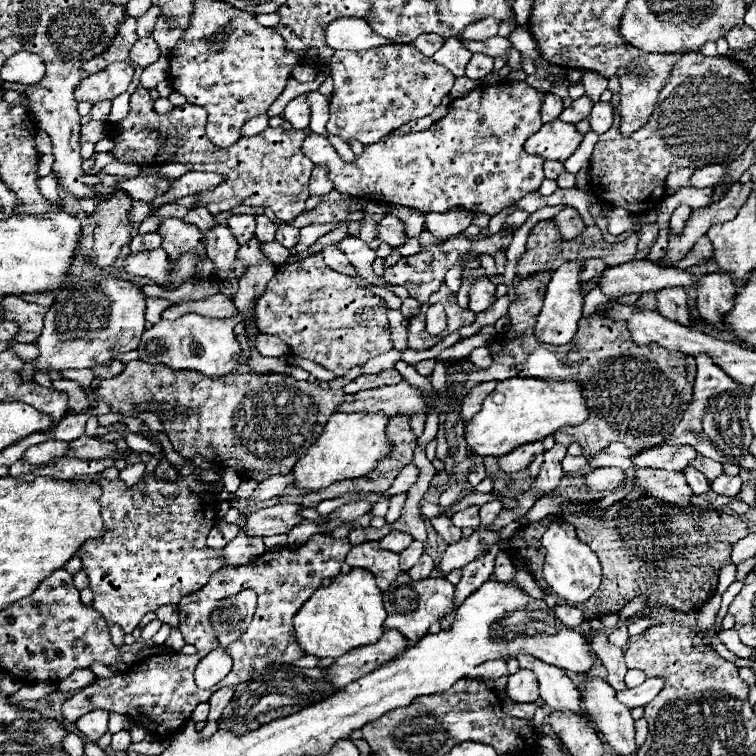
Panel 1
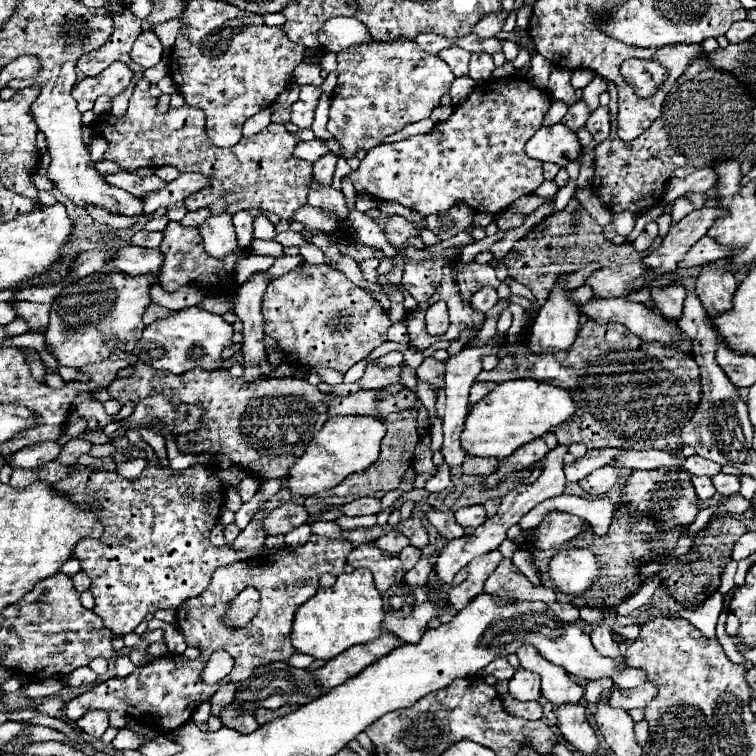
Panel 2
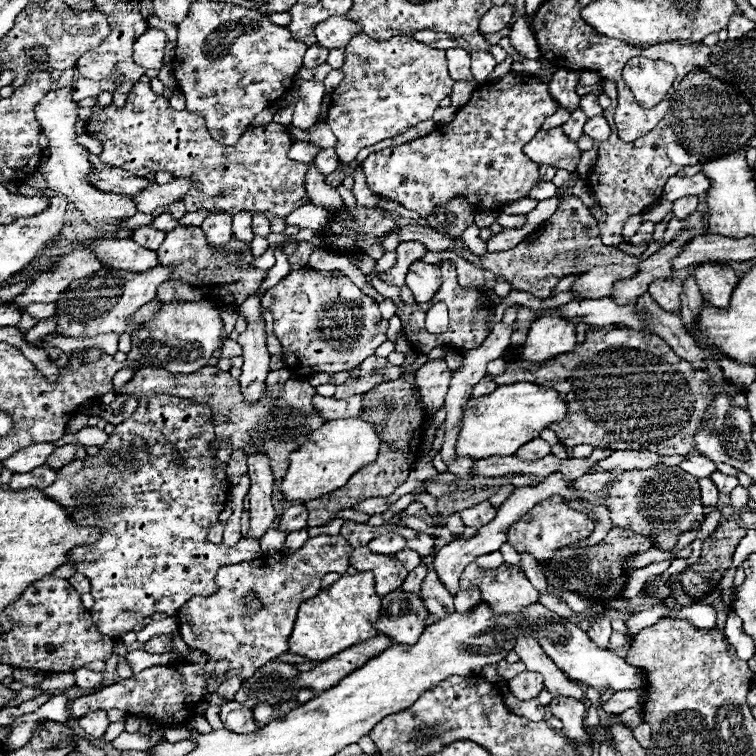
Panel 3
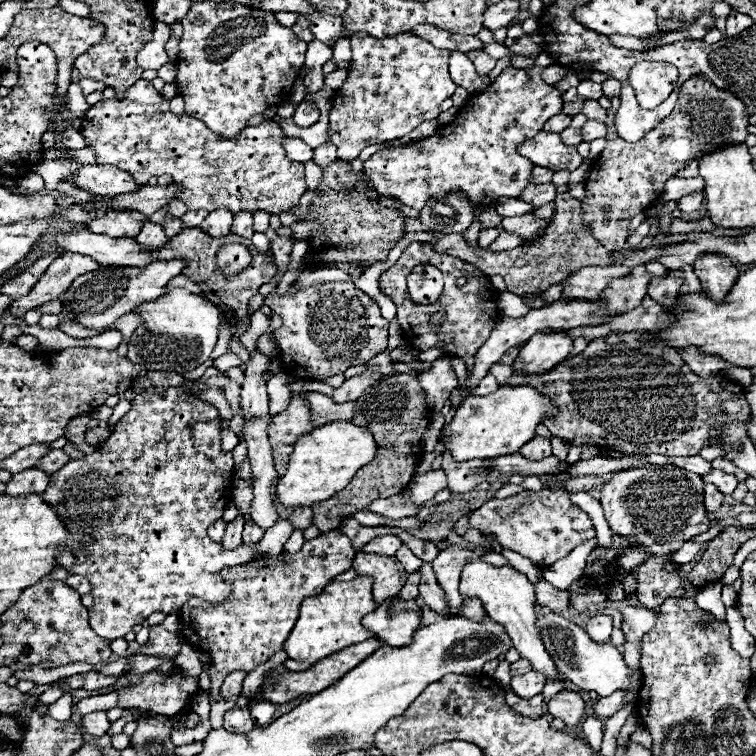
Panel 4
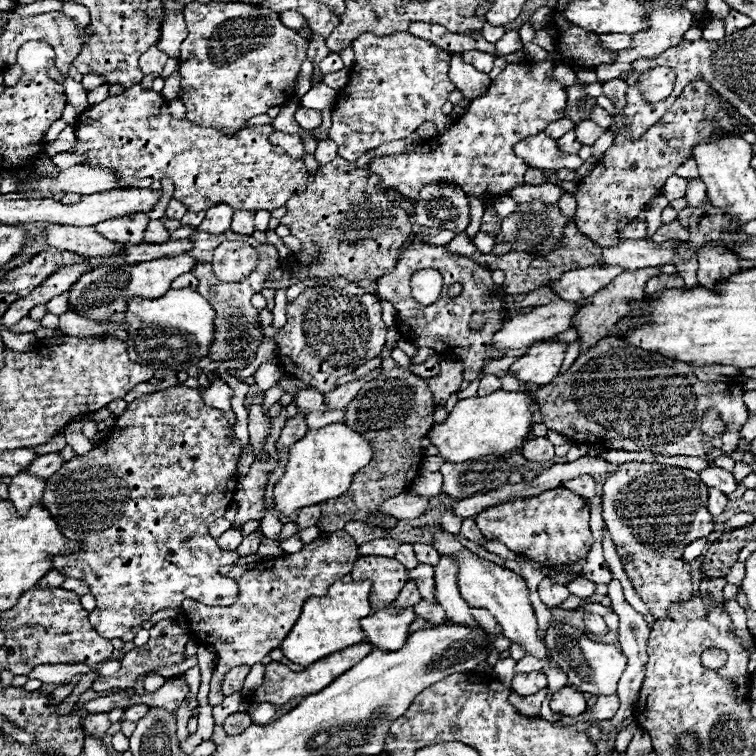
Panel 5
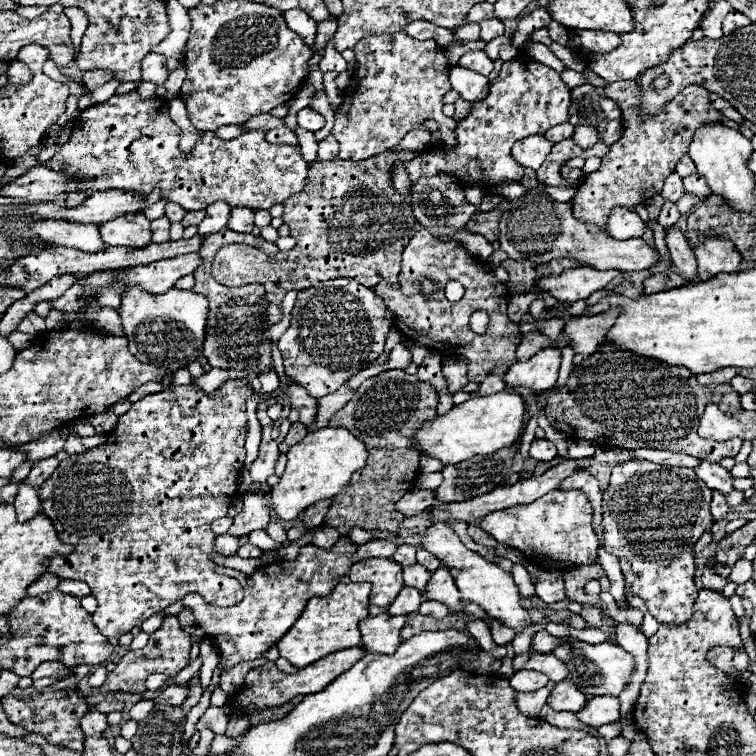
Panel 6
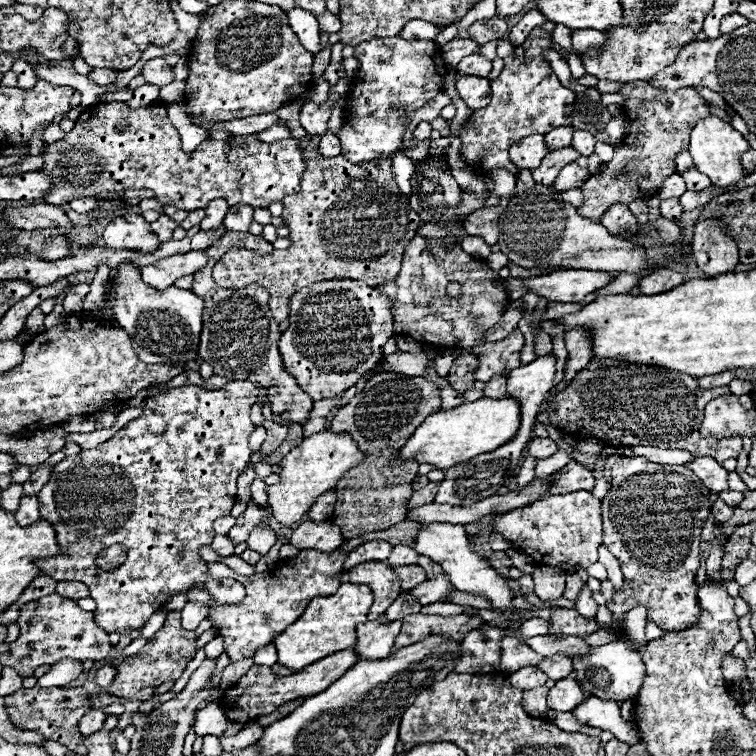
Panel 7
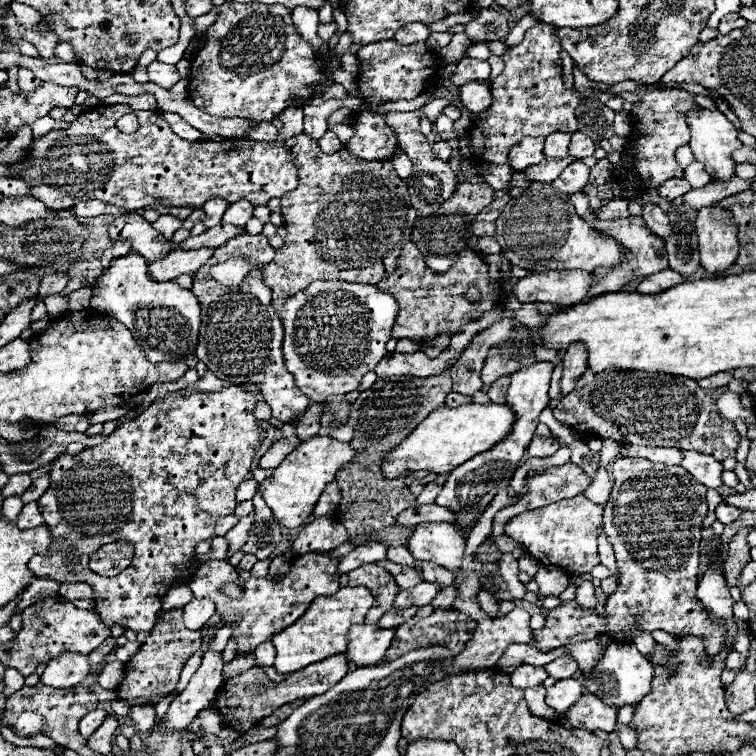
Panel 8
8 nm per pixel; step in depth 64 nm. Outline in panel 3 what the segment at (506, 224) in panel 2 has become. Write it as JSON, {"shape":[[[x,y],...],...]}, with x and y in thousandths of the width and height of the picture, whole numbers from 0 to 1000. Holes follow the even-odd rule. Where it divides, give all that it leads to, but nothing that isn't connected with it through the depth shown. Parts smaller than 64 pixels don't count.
{"shape":[[[661,283],[659,286],[659,296],[664,302],[693,302],[696,296],[696,286],[675,286],[675,283]]]}

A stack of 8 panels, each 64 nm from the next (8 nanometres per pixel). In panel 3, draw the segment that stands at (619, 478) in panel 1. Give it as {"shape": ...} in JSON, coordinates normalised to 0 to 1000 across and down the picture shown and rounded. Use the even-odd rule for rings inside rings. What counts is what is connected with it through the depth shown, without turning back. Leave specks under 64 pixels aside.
{"shape":[[[786,624],[786,627],[772,627],[772,630],[762,632],[757,638],[757,643],[762,648],[788,651],[788,648],[799,648],[810,635],[812,635],[812,624]]]}

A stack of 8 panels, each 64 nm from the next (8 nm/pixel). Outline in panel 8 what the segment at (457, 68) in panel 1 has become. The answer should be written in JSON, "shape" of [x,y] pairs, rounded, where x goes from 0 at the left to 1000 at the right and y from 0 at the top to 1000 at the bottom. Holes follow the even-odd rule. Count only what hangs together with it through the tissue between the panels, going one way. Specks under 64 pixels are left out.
{"shape":[[[619,108],[608,114],[608,132],[622,148],[638,148],[651,138],[648,116],[635,108]]]}

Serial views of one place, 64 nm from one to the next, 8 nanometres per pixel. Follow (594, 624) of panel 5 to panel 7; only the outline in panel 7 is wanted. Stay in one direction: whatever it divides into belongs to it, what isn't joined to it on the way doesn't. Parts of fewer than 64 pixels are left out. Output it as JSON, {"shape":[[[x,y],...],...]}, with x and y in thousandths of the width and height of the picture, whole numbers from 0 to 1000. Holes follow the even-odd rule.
{"shape":[[[772,775],[772,778],[770,778],[770,783],[767,783],[765,794],[762,794],[762,807],[765,807],[770,815],[775,815],[775,817],[788,815],[791,799],[786,796],[786,791],[783,791],[783,780],[780,780],[778,775]]]}

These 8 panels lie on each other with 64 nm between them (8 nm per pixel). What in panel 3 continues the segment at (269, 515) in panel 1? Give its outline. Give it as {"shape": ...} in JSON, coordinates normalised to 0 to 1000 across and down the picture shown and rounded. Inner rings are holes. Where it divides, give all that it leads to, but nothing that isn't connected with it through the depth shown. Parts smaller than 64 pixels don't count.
{"shape":[[[402,667],[394,669],[384,669],[376,675],[376,680],[370,683],[370,698],[373,701],[399,701],[407,696],[407,675]]]}

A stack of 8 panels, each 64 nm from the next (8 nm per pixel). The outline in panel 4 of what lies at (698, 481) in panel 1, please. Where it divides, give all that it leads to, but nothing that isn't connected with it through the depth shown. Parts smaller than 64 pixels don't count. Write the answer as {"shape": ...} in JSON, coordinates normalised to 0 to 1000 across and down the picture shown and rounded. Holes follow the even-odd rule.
{"shape":[[[934,640],[931,643],[931,669],[934,669],[934,675],[947,677],[947,675],[952,675],[955,664],[958,664],[958,653],[952,653],[952,648],[947,648],[947,643]]]}

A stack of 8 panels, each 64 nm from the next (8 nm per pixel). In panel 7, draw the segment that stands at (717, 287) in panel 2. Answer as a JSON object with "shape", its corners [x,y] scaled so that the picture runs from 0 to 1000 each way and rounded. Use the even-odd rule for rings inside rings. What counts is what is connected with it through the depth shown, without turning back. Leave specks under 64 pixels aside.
{"shape":[[[929,288],[918,302],[918,344],[934,365],[968,360],[976,349],[976,328],[955,288]]]}

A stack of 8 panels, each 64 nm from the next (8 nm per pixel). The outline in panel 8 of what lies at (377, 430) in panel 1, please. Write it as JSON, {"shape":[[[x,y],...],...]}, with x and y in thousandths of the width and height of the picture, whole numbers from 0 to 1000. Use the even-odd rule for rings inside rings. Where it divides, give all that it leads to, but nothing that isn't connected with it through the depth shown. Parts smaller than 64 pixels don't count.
{"shape":[[[415,577],[397,587],[386,601],[376,606],[376,611],[357,627],[360,638],[352,632],[341,651],[352,661],[362,685],[378,698],[394,698],[413,680],[415,667],[421,664],[429,643],[444,632],[444,624],[468,606],[468,595],[460,585],[447,585],[437,577]]]}

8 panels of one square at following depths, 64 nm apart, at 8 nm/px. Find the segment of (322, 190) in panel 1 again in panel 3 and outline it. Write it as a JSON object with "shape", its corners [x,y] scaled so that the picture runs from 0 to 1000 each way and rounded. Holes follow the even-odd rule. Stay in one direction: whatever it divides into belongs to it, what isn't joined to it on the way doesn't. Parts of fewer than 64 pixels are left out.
{"shape":[[[423,196],[415,217],[418,217],[418,222],[431,233],[431,230],[437,230],[439,225],[444,225],[444,220],[450,220],[450,212],[447,212],[442,196]]]}

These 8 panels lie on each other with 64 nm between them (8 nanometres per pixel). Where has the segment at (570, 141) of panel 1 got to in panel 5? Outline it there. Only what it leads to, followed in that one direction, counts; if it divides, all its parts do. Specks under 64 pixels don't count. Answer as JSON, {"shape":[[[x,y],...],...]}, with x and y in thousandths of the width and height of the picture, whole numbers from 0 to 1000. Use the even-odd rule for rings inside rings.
{"shape":[[[720,175],[688,185],[680,193],[680,204],[690,209],[701,222],[714,225],[765,225],[772,217],[765,204],[741,204],[735,185],[725,183]]]}

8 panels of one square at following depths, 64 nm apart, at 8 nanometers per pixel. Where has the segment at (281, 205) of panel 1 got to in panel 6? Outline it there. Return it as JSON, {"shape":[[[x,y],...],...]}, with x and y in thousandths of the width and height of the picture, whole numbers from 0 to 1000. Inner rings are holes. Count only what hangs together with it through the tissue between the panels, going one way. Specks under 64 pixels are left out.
{"shape":[[[180,122],[148,127],[146,132],[119,140],[106,148],[106,153],[95,161],[95,180],[90,188],[79,193],[79,198],[61,214],[61,220],[71,228],[87,228],[95,235],[111,238],[111,254],[124,257],[132,251],[164,251],[183,254],[196,259],[204,249],[212,251],[212,262],[241,272],[243,278],[272,278],[286,265],[302,267],[307,275],[325,272],[333,278],[354,278],[362,270],[376,267],[386,257],[402,251],[402,235],[407,228],[407,217],[399,209],[397,193],[386,190],[354,190],[349,188],[352,172],[323,175],[310,185],[291,185],[283,175],[272,175],[272,180],[257,193],[251,204],[235,196],[238,169],[222,153],[222,135],[214,130],[188,132]]]}

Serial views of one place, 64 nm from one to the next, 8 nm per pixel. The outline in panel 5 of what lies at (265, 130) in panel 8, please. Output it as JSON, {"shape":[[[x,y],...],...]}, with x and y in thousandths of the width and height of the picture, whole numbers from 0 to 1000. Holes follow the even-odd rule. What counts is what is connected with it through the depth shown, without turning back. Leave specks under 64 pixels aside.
{"shape":[[[362,172],[362,175],[357,177],[357,188],[373,193],[384,206],[392,206],[392,209],[399,209],[399,206],[402,206],[402,193],[399,193],[397,183],[389,180],[389,177],[384,180],[384,177],[378,177],[378,175]]]}

